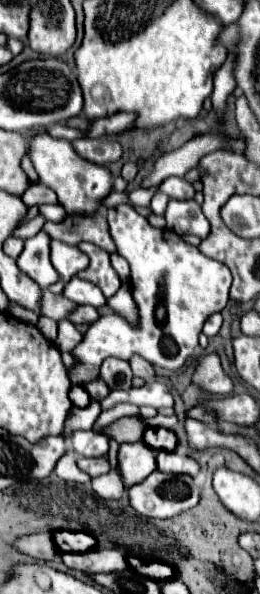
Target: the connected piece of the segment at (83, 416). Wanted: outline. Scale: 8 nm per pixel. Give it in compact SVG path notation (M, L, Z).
M91 401L91 405L85 407L85 409L73 407L71 413L69 413L69 417L67 417L67 421L65 421L63 437L69 439L69 437L67 437L69 429L91 429L91 427L95 425L99 413L101 413L101 403L99 403L99 401Z

